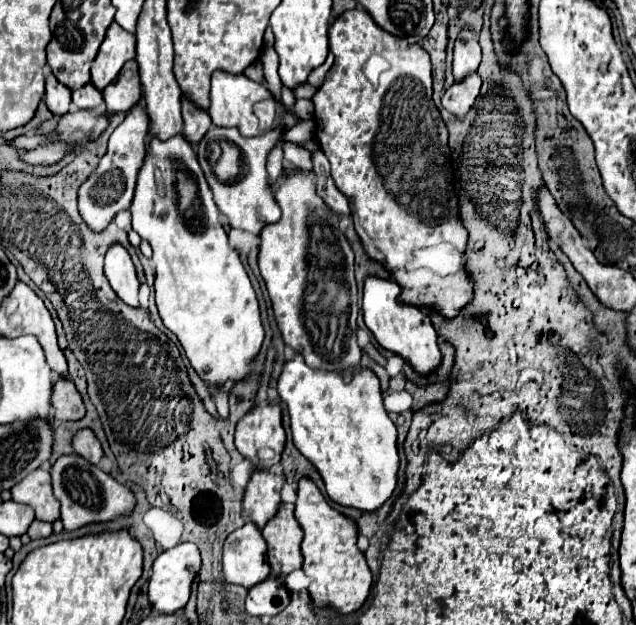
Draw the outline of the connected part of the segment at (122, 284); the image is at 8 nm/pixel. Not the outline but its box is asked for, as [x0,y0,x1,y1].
[105,244,139,306]

